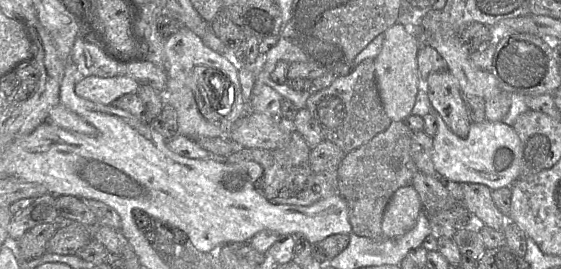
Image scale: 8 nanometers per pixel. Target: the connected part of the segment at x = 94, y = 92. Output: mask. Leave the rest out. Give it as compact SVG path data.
M121 72L110 78L82 77L75 84L75 93L87 100L110 105L124 94L136 93L139 86L138 81Z

